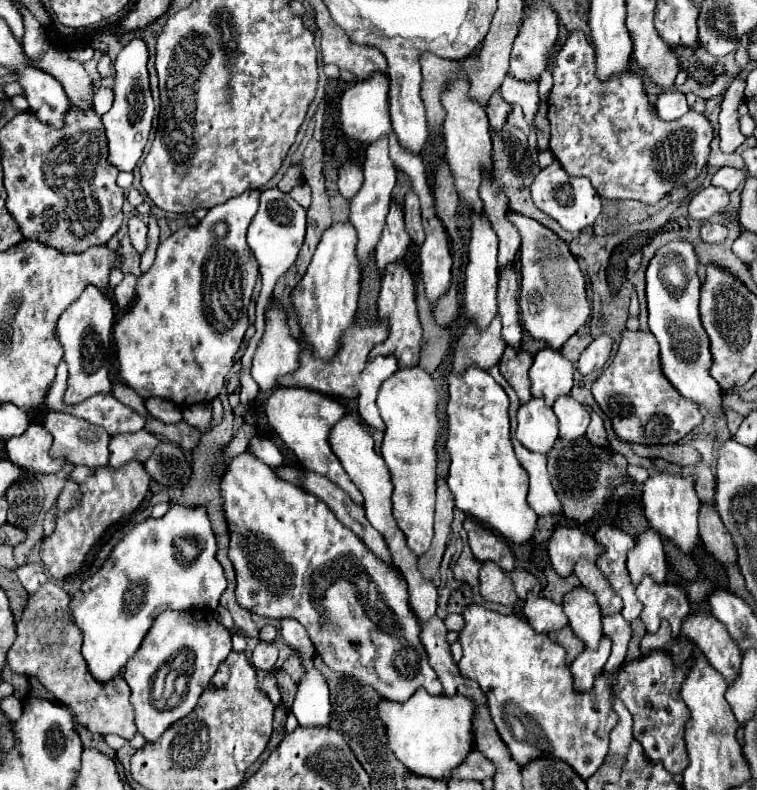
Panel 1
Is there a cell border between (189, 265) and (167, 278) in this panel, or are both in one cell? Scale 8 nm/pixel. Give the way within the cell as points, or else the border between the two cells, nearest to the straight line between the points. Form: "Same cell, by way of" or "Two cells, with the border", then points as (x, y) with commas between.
Same cell, by way of (177, 266)

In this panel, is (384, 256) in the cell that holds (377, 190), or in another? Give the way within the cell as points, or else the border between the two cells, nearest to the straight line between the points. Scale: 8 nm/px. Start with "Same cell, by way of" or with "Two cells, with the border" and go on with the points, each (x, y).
Two cells, with the border (374, 253), (376, 249), (376, 244), (378, 243), (378, 240), (380, 240), (382, 230), (385, 226), (385, 219), (390, 209), (390, 202), (392, 196)

